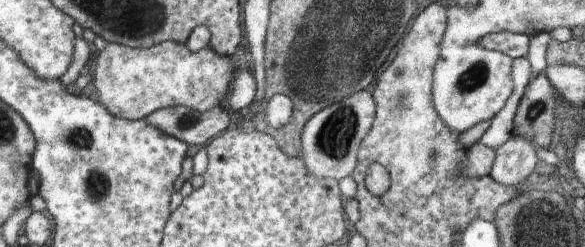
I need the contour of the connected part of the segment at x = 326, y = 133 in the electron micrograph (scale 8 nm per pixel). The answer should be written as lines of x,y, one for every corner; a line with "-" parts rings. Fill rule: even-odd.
362,90
346,100
336,101
320,110
306,122
301,135
301,155
308,176
332,178
340,181
352,175
356,168
358,148
362,138
370,132
375,120
376,104
373,94

